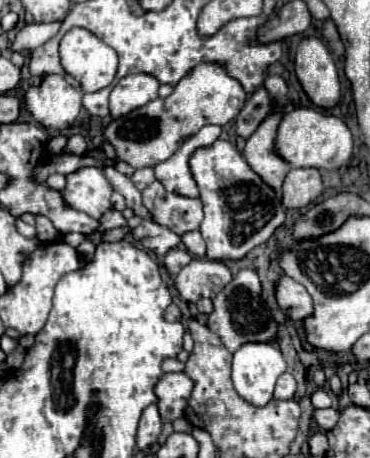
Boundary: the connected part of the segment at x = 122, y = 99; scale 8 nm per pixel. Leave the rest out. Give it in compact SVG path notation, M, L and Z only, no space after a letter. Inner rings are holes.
M135 73L135 75L127 75L125 79L119 79L119 83L113 87L111 99L109 99L111 115L123 117L123 115L143 107L151 99L159 97L157 89L159 89L159 81L147 73Z

